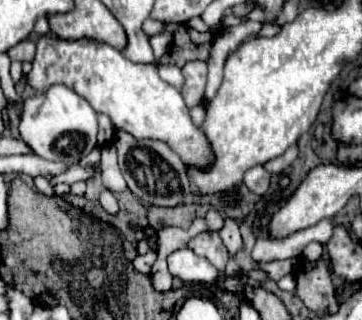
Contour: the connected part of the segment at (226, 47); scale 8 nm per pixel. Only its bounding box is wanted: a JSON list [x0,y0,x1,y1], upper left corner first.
[206,23,262,99]

